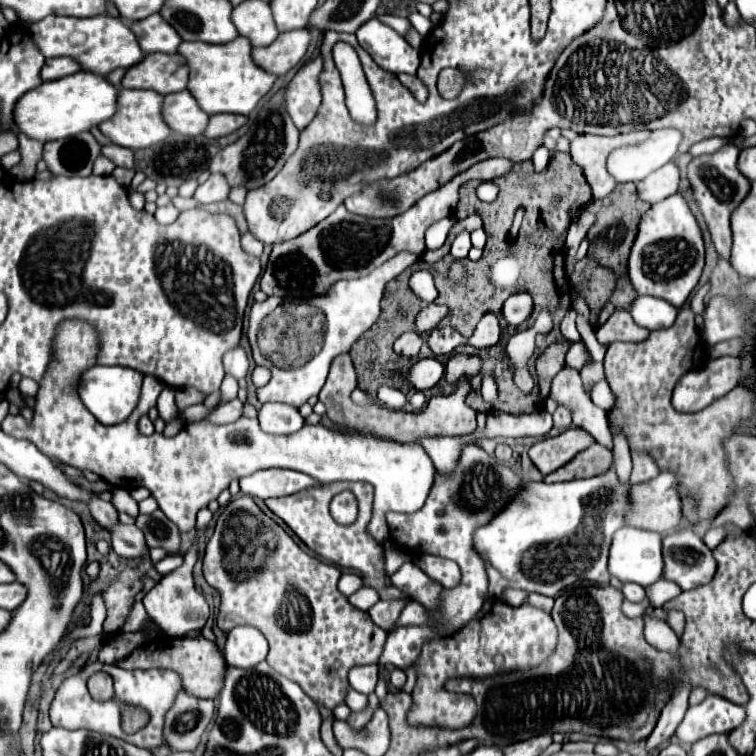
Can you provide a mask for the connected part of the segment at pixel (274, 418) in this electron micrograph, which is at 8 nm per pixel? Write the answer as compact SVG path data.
M264 404L258 412L260 428L268 434L292 434L304 426L298 408L288 404Z

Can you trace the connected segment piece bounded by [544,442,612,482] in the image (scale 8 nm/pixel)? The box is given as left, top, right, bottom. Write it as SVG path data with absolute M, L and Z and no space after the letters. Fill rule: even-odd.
M594 442L590 448L582 450L576 454L566 466L558 468L556 472L544 476L544 482L564 482L564 480L574 480L574 478L586 478L604 472L610 466L610 452Z

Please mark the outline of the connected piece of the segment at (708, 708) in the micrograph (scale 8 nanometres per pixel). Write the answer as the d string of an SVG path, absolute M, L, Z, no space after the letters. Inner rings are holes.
M706 696L698 706L690 706L684 720L676 728L676 738L682 744L694 744L710 734L726 734L744 720L744 708L720 696Z

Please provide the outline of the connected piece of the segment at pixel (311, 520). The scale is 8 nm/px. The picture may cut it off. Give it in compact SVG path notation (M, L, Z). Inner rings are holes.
M334 482L334 484L302 490L298 494L286 496L286 498L268 498L266 506L276 516L280 516L292 528L292 532L318 556L322 556L324 560L338 564L342 568L360 570L364 586L374 588L380 594L380 600L410 600L402 590L398 590L396 586L386 582L388 574L384 570L384 550L368 532L368 524L372 518L372 486L370 484L366 484L366 482ZM342 490L354 492L354 496L358 500L358 518L354 524L348 524L348 526L338 524L330 516L330 508L328 508L330 500Z

